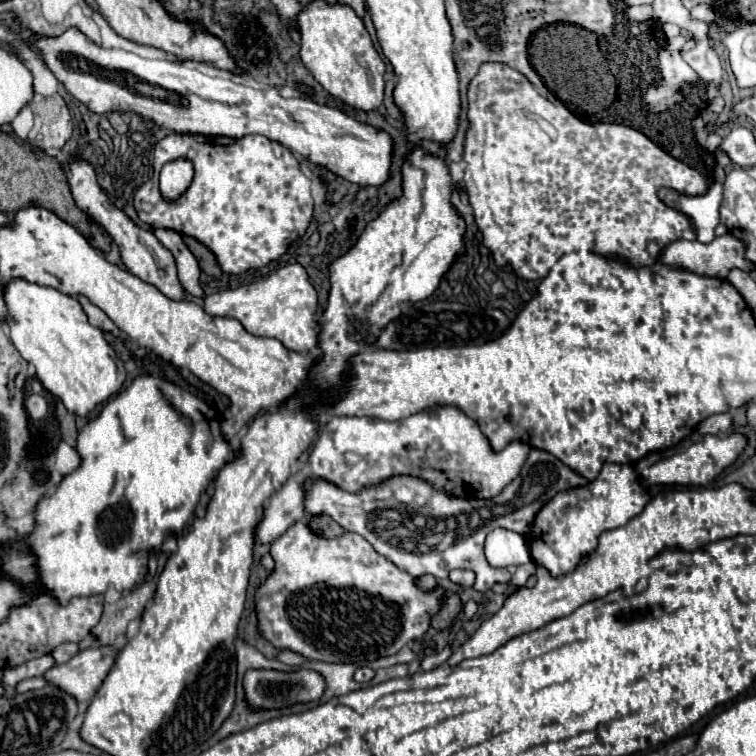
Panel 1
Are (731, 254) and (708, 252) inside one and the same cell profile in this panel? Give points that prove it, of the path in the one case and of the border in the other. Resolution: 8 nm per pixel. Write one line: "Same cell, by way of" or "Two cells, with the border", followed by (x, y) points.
Same cell, by way of (719, 253)

